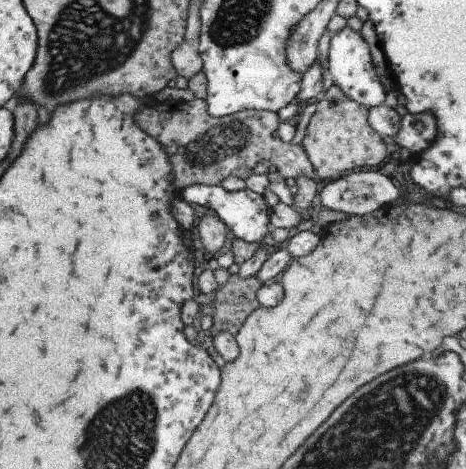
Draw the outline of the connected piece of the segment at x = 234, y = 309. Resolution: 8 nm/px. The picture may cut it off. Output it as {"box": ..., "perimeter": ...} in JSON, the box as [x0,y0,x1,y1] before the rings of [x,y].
{"box":[209,274,262,337],"perimeter":[[[231,274],[227,283],[219,286],[209,299],[214,311],[211,337],[221,332],[238,334],[245,320],[260,306],[258,291],[262,285],[256,275],[243,279],[239,274]]]}

